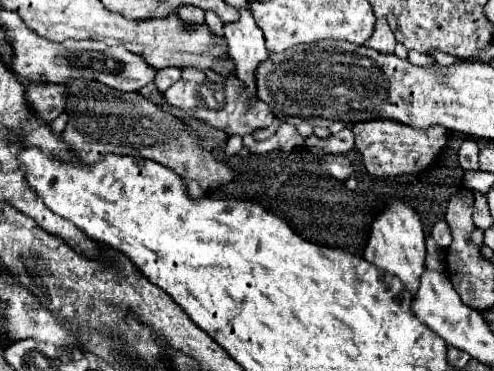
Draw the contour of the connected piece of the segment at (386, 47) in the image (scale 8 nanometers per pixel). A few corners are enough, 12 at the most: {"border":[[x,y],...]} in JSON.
{"border":[[378,18],[366,46],[394,52],[394,32],[388,20]]}

